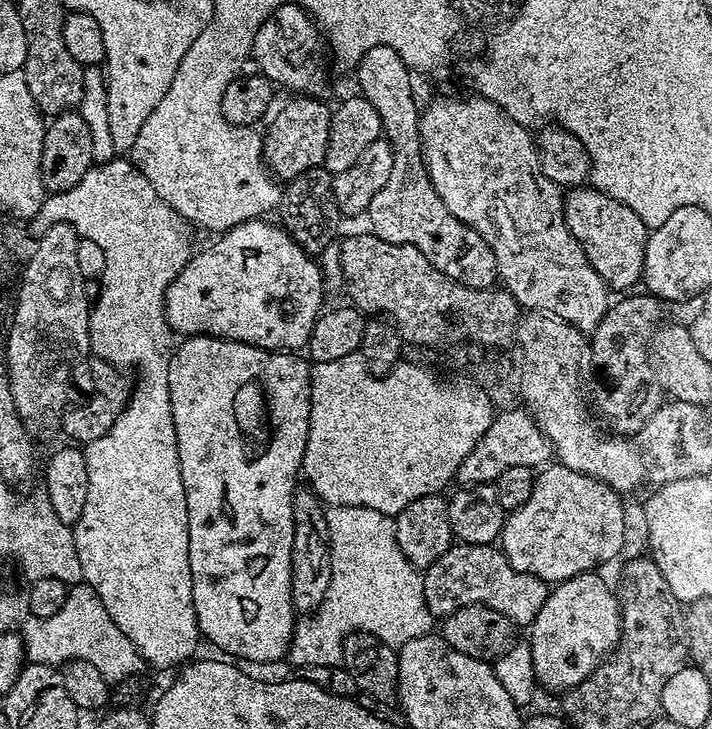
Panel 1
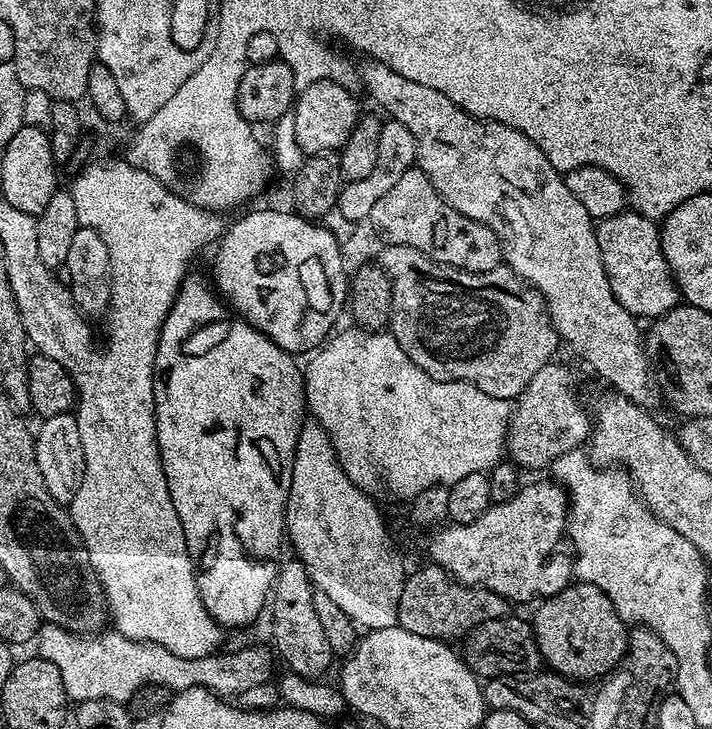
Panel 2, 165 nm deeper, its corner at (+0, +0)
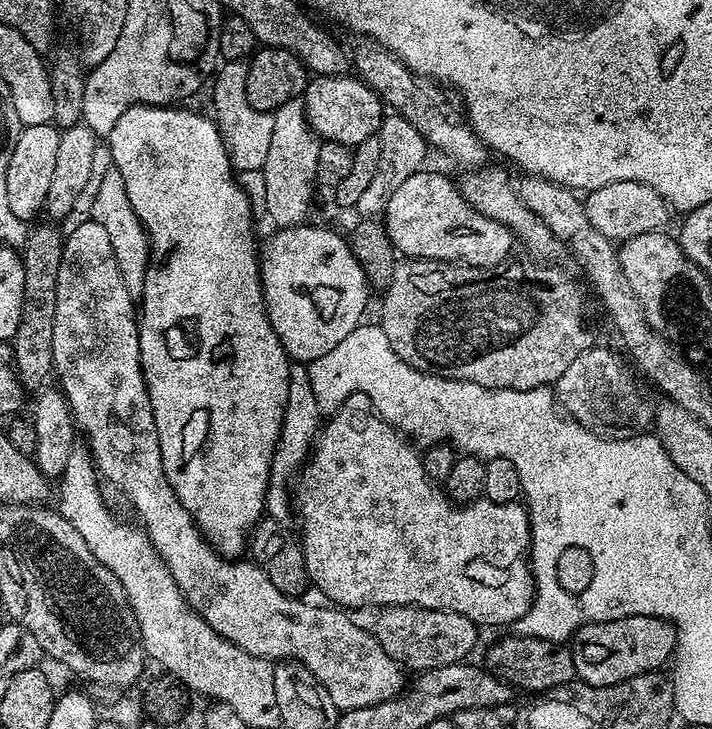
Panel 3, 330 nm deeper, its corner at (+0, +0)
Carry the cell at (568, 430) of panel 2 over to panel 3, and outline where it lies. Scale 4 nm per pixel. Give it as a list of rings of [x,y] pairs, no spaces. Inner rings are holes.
[[[593,346],[578,354],[578,358],[570,362],[566,374],[562,374],[554,385],[555,395],[567,415],[594,435],[604,436],[607,440],[639,436],[647,433],[654,424],[654,404],[652,408],[640,389],[641,381],[634,375],[633,369],[625,364],[610,349]]]

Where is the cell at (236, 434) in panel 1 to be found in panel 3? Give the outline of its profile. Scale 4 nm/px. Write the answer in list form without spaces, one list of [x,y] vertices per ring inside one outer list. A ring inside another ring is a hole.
[[[133,106],[127,108],[125,112],[120,115],[118,122],[112,124],[110,134],[106,137],[106,144],[108,144],[108,152],[112,155],[110,161],[111,167],[117,168],[122,174],[122,186],[126,190],[126,198],[130,202],[130,206],[134,210],[134,214],[139,218],[140,225],[144,227],[144,231],[148,233],[148,247],[150,255],[148,257],[148,269],[144,275],[144,285],[138,297],[138,323],[140,325],[140,365],[142,366],[142,374],[146,382],[146,390],[150,398],[150,406],[154,414],[154,422],[158,430],[158,446],[162,454],[162,470],[166,474],[166,478],[170,482],[170,486],[174,490],[174,494],[178,498],[178,502],[182,502],[182,506],[186,506],[186,510],[192,516],[192,521],[200,527],[200,532],[203,534],[205,540],[212,545],[214,551],[220,553],[222,556],[229,558],[240,558],[245,555],[246,549],[250,544],[250,537],[253,528],[260,523],[262,517],[266,512],[266,501],[268,499],[268,481],[273,473],[272,459],[274,458],[274,450],[276,443],[280,437],[282,430],[282,418],[286,410],[286,390],[288,389],[288,370],[290,367],[290,357],[285,352],[282,342],[278,338],[278,334],[274,334],[272,323],[268,317],[268,311],[264,305],[264,291],[260,285],[260,257],[258,255],[258,240],[256,244],[256,232],[252,229],[252,219],[254,213],[252,211],[252,203],[248,201],[248,195],[244,193],[243,188],[240,187],[240,181],[234,175],[234,169],[231,160],[227,154],[227,148],[224,145],[223,139],[217,128],[216,121],[207,116],[204,117],[200,112],[191,112],[190,109],[184,108],[188,106]]]

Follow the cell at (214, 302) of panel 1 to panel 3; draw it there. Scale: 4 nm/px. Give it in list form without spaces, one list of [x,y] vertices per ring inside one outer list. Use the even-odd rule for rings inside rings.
[[[305,222],[297,224],[294,228],[280,228],[276,230],[276,233],[265,244],[263,241],[258,255],[260,257],[260,285],[264,291],[264,305],[268,311],[268,317],[272,323],[274,334],[278,334],[285,352],[288,353],[293,361],[311,362],[322,358],[322,354],[330,354],[330,350],[334,350],[334,346],[338,346],[338,342],[342,342],[342,338],[346,338],[346,334],[350,334],[350,330],[360,327],[362,321],[365,319],[364,307],[368,304],[370,285],[368,279],[364,277],[362,266],[354,258],[354,254],[348,248],[347,239],[343,235],[339,236],[338,233],[331,232],[328,228],[315,228],[312,222]]]

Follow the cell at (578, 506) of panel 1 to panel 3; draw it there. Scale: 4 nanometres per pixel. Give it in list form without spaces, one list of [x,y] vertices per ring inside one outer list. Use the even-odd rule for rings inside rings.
[[[361,392],[350,394],[350,398],[346,398],[346,402],[342,402],[342,406],[323,421],[312,445],[311,453],[304,467],[300,469],[298,479],[294,484],[294,512],[298,520],[299,516],[301,520],[298,539],[300,549],[304,552],[304,561],[311,587],[317,588],[328,599],[325,601],[344,610],[376,607],[379,609],[381,606],[393,608],[394,606],[413,604],[415,608],[429,608],[430,610],[440,608],[444,612],[462,614],[473,620],[477,626],[484,627],[485,624],[488,628],[496,628],[499,624],[515,625],[516,621],[522,618],[522,614],[526,614],[526,610],[530,610],[534,595],[530,567],[530,525],[527,507],[520,502],[492,504],[483,498],[463,506],[453,504],[447,495],[428,477],[420,461],[421,453],[415,452],[415,450],[417,451],[401,433],[397,432],[388,421],[382,419],[376,409],[372,407],[370,398]]]

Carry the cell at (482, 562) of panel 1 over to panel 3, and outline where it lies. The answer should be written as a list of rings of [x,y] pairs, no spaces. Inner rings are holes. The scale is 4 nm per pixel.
[[[413,604],[385,607],[380,614],[376,620],[376,628],[374,627],[374,635],[382,650],[386,650],[386,654],[394,658],[397,664],[409,669],[416,668],[417,673],[426,672],[429,668],[467,661],[471,657],[468,655],[476,648],[478,626],[462,614],[444,612],[440,608],[415,608]]]

